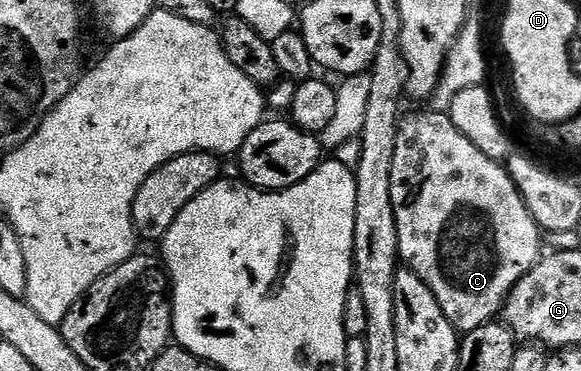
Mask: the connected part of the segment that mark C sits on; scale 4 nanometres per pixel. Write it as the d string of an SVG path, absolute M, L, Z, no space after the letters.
M425 110L425 112L416 112L413 116L405 115L401 119L400 139L394 150L390 198L398 226L400 260L410 271L418 274L418 278L422 278L422 282L426 282L426 286L430 286L434 298L438 298L438 306L442 306L446 318L455 326L457 333L467 334L478 330L478 326L489 323L495 317L492 315L495 312L497 315L503 309L510 290L514 290L514 286L520 279L542 259L542 230L534 222L522 194L516 189L510 178L507 167L501 161L486 158L486 154L482 154L482 150L478 150L478 146L474 146L474 142L470 142L470 138L466 138L466 134L462 134L462 130L458 130L458 126L454 126L451 116L447 112Z

